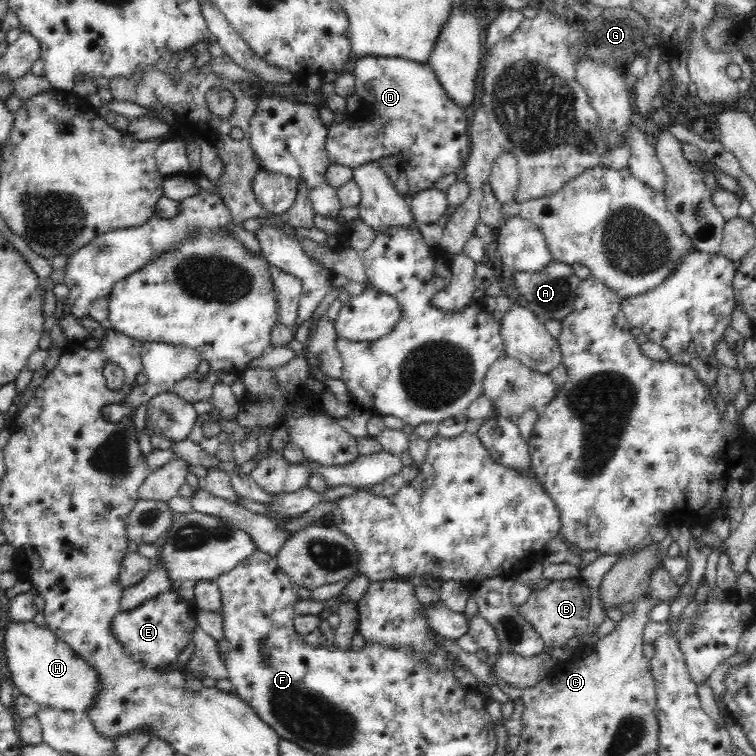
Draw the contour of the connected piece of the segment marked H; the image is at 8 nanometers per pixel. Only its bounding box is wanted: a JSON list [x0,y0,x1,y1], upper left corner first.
[3,618,100,713]

